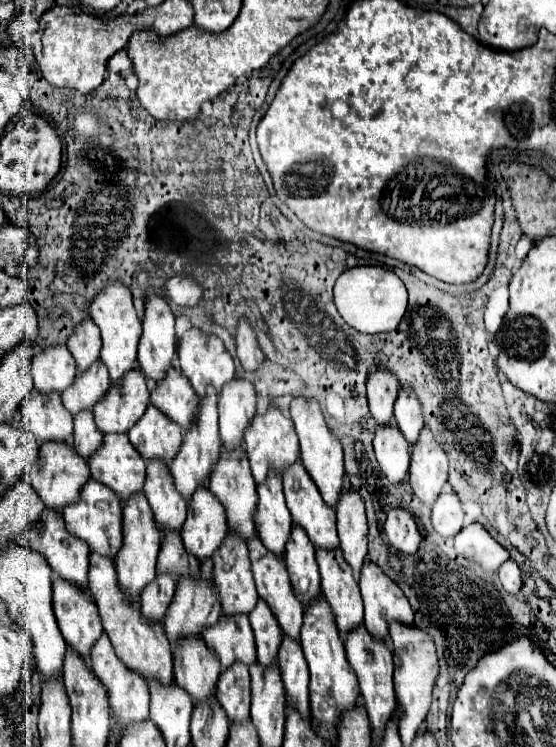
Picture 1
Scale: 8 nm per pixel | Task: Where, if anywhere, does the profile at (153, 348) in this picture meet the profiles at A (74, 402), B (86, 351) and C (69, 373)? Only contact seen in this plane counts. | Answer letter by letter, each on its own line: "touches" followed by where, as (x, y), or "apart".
A: apart
B: apart
C: apart

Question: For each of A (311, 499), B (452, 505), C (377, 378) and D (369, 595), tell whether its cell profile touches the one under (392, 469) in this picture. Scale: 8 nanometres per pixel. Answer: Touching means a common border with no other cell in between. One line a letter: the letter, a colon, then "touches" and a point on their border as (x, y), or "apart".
A: apart
B: apart
C: touches (385, 423)
D: apart

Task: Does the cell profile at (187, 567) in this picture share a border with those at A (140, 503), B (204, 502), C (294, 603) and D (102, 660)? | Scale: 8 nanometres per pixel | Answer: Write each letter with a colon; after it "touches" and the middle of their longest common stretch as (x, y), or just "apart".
A: touches (158, 552)
B: touches (185, 547)
C: apart
D: apart

